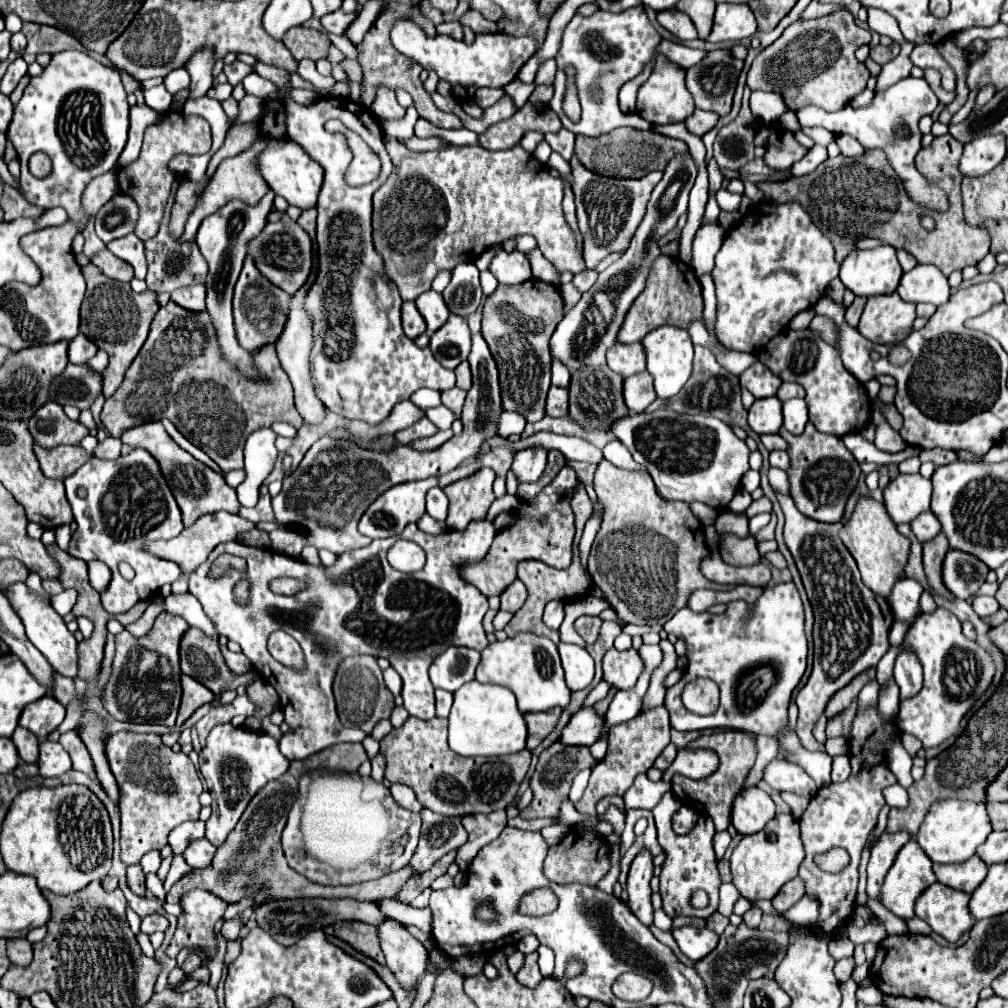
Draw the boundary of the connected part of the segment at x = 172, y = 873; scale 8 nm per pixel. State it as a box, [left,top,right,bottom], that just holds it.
[164,855,192,891]

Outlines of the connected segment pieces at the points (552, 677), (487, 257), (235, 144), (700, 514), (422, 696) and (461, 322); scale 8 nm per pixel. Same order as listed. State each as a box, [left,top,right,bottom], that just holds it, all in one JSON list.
[[476,633,570,713],[475,244,503,272],[208,121,260,175],[690,503,716,519],[188,519,494,761],[430,315,470,369]]

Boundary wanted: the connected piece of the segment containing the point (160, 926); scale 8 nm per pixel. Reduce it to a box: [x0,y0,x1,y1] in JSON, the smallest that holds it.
[142,915,168,935]

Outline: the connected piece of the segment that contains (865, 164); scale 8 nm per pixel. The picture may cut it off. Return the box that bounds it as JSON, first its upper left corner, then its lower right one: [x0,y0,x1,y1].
[758,135,990,277]

